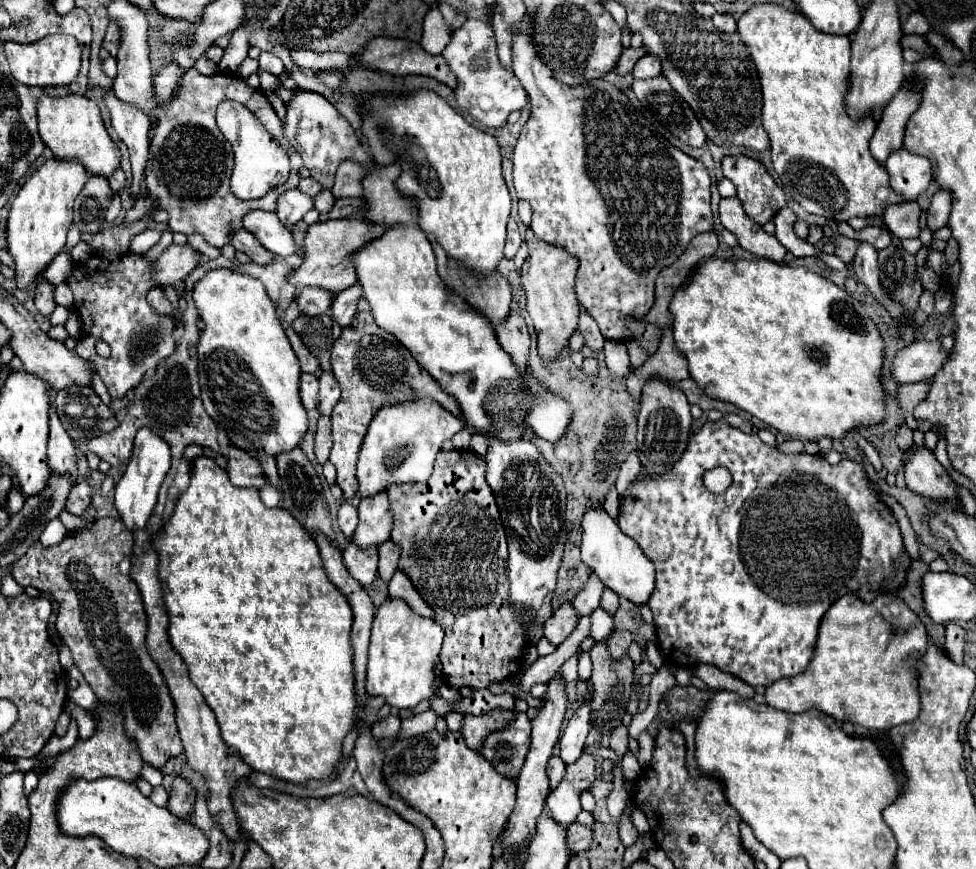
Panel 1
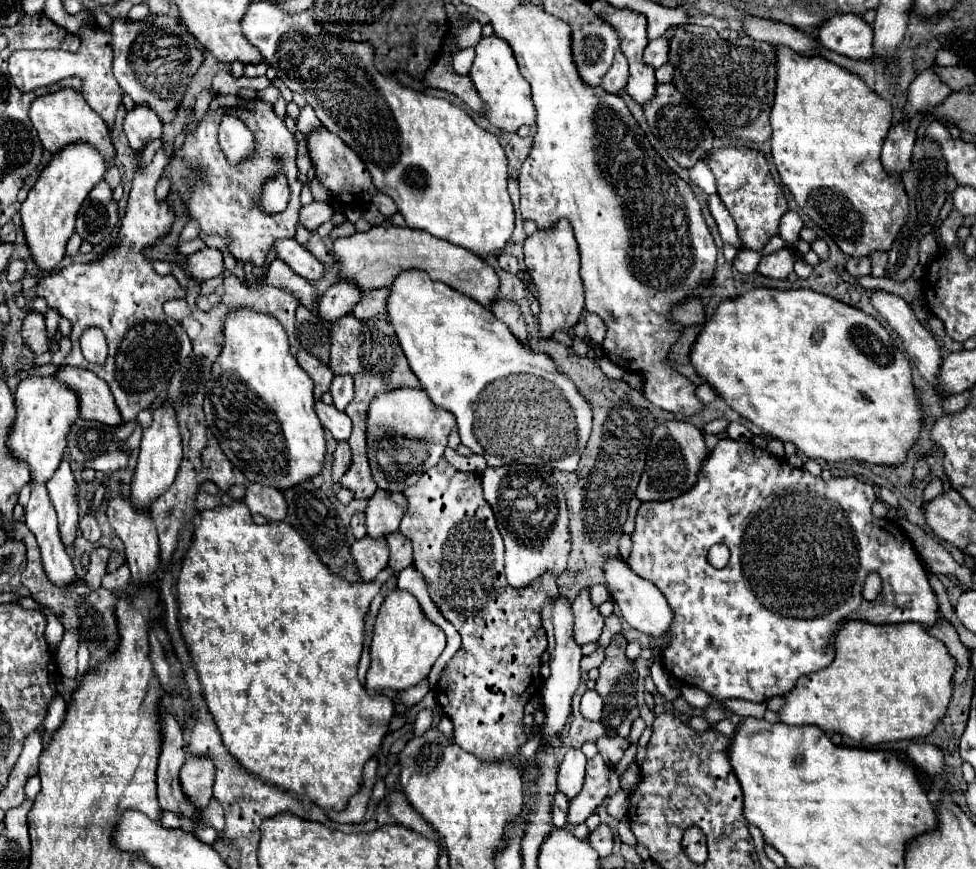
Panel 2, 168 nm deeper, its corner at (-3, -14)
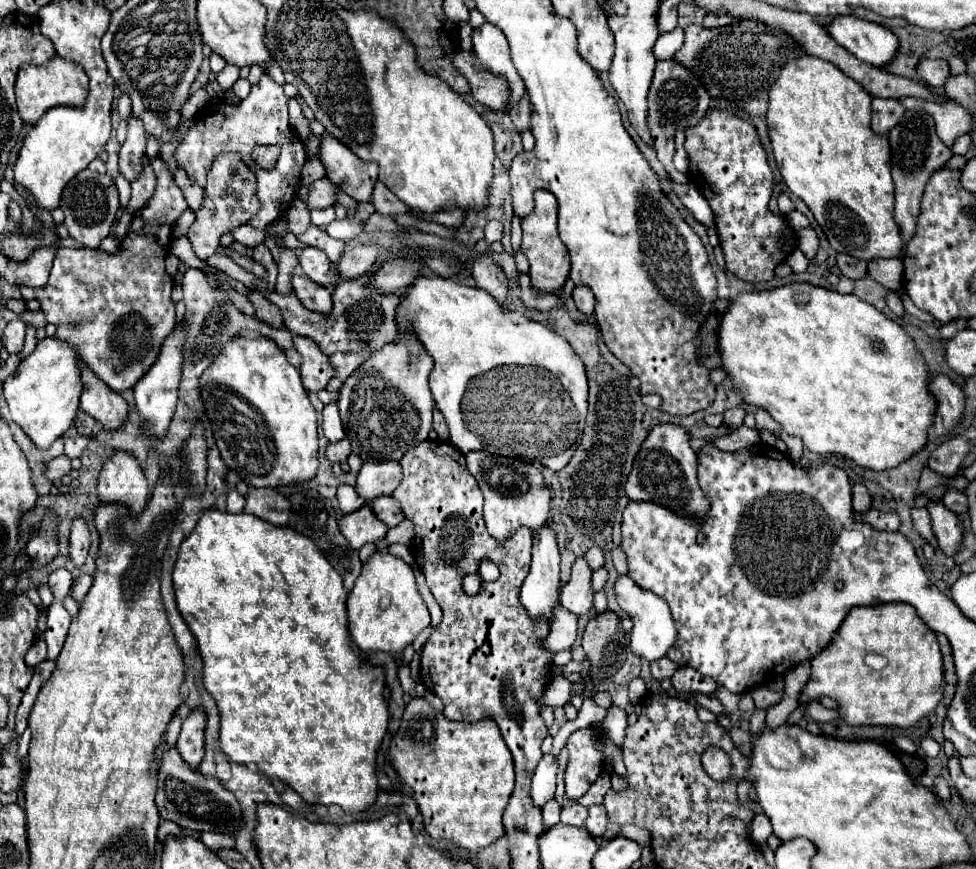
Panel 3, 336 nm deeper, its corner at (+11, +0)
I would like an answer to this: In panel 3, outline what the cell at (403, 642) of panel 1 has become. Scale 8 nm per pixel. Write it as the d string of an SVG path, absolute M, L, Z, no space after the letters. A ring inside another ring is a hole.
M388 551L372 553L362 565L360 577L346 599L346 607L350 635L362 651L388 651L398 655L424 627L430 625L430 613L418 593L412 567Z

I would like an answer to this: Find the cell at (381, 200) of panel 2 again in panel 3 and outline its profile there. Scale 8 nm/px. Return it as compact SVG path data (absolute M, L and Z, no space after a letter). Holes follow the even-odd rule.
M380 183L374 189L372 203L376 207L376 213L380 213L380 215L404 215L410 211L408 205L404 205L392 191L388 191L388 187L384 187Z

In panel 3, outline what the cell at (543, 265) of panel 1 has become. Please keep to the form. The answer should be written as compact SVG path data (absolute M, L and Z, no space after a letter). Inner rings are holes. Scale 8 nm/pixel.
M544 189L534 193L534 201L536 201L534 211L522 219L522 253L530 261L530 277L534 287L544 293L556 293L562 289L570 273L570 255L566 245L558 237L558 229L556 229L558 201L550 191Z

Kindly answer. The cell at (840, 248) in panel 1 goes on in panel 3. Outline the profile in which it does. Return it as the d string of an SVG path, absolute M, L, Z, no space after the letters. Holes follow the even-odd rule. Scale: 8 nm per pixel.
M838 255L838 267L840 267L842 275L846 275L850 279L862 279L868 273L868 269L866 269L866 265L862 261L856 261L856 259L848 257L848 255Z

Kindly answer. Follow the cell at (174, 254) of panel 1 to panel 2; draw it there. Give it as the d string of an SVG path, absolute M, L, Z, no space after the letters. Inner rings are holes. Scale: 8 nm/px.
M202 249L186 257L184 267L188 269L188 279L194 281L206 281L212 277L218 277L224 269L222 265L222 253L218 249Z

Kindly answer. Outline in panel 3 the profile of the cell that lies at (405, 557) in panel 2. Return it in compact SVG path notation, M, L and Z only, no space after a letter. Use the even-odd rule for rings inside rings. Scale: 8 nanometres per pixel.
M386 495L386 497L376 497L376 499L372 501L372 509L374 509L376 517L378 517L380 521L384 521L388 527L396 527L396 525L404 519L404 513L402 513L398 501L396 501L394 497L390 497L390 495Z

